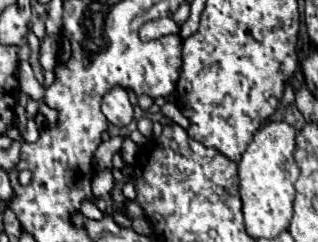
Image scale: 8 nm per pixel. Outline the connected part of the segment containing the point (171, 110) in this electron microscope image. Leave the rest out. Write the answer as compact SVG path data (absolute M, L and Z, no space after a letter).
M165 102L165 104L161 106L161 114L163 114L163 116L167 116L171 122L175 122L175 124L183 126L183 128L187 128L187 126L189 126L189 120L179 112L179 108L177 108L173 102Z

